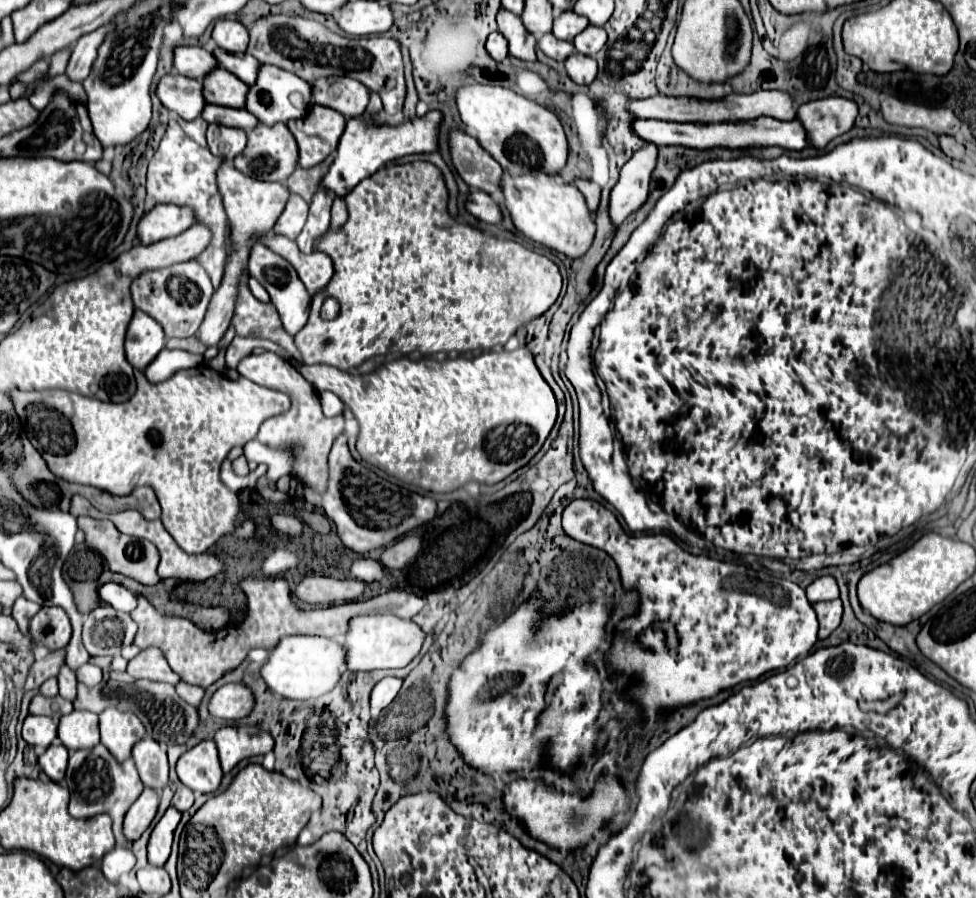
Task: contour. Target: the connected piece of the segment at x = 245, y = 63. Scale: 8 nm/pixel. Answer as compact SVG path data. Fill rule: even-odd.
M219 47L213 49L213 55L217 57L217 63L219 67L225 67L227 71L231 71L233 75L237 75L243 83L253 83L255 75L257 75L257 69L259 69L259 63L257 59L253 59L251 55L247 53L229 53L229 51L221 51Z

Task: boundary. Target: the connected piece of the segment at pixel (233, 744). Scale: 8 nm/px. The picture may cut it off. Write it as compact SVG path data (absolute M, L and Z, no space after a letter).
M251 725L219 729L215 733L215 743L219 749L223 773L229 773L243 759L265 755L273 749L273 737Z

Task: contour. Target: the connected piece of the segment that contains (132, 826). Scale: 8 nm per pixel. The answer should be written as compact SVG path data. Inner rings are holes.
M145 787L143 793L137 797L137 801L129 807L123 821L123 835L129 841L139 839L141 833L151 825L157 813L157 805L159 805L159 795L153 789Z

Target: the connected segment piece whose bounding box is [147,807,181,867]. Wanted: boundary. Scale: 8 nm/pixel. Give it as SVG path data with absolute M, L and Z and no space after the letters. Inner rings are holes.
M169 807L165 815L159 819L155 829L151 831L147 853L149 853L149 863L163 867L169 853L171 853L171 843L173 843L173 831L177 823L181 821L181 813L175 807Z

